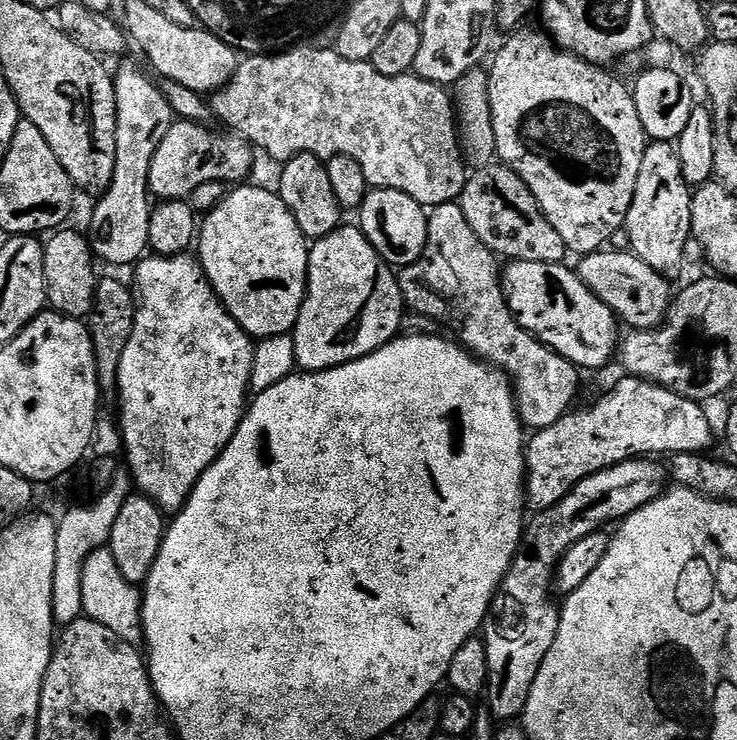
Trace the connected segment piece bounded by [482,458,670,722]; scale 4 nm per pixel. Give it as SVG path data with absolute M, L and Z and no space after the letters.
M652 458L627 460L610 466L598 474L590 474L590 478L578 482L578 486L574 486L574 490L570 490L570 494L566 494L562 502L536 512L533 520L531 517L525 523L524 536L520 540L516 556L512 559L510 570L504 575L495 598L488 605L488 614L482 625L482 639L488 663L486 708L496 722L516 722L523 717L526 702L530 698L530 690L534 690L534 678L538 678L538 670L542 670L542 662L546 654L550 654L550 646L554 646L554 638L558 638L561 605L558 600L556 604L552 592L554 593L556 570L560 567L560 559L564 557L566 550L570 550L570 546L574 546L574 542L582 542L582 538L590 534L605 531L609 527L607 524L615 525L630 514L634 514L634 510L664 495L670 484L670 472L665 465L663 468L654 461L655 459Z

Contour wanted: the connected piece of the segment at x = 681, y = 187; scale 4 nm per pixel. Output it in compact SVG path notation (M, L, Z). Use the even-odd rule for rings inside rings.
M668 142L649 143L644 150L633 204L624 224L630 232L631 251L642 258L646 266L665 274L673 274L683 266L688 239L694 236L692 194L693 189L682 174L679 151Z

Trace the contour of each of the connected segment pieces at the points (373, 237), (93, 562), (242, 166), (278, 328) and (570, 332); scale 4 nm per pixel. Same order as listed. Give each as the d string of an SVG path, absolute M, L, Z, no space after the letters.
M372 188L358 209L358 216L360 231L393 269L405 268L422 258L428 237L428 212L425 205L419 204L410 194L402 194L402 190Z
M108 547L99 548L84 563L82 574L83 615L94 622L102 622L106 630L114 630L122 642L137 646L144 644L144 601L137 585L126 582L116 561L116 555Z
M177 119L170 125L168 133L160 140L160 145L154 150L150 162L150 178L148 179L148 191L157 201L188 200L194 190L204 183L218 183L226 186L236 186L252 172L252 155L254 149L242 136L237 136L231 130L219 130L208 128L207 123L195 124L193 120Z
M248 186L233 187L222 203L203 217L198 228L198 259L204 267L204 275L216 291L216 297L224 304L224 309L248 331L249 336L287 336L296 327L304 295L308 292L310 244L298 222L294 222L294 214L290 214L275 191L244 187Z
M513 260L508 266L509 268L505 267L503 269L502 283L506 289L512 314L526 331L531 332L533 336L537 336L542 343L547 344L559 356L564 356L581 370L604 368L611 362L612 356L614 360L618 352L618 345L622 340L621 325L618 323L618 318L610 310L610 306L606 306L606 302L602 302L602 298L595 296L580 281L579 275L573 269L571 272L567 268L567 263L547 264L546 262Z

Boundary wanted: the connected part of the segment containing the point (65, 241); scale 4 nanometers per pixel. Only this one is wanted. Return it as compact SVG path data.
M72 226L56 230L43 241L44 277L48 287L48 304L62 316L88 318L95 306L97 261L87 235L75 232Z

